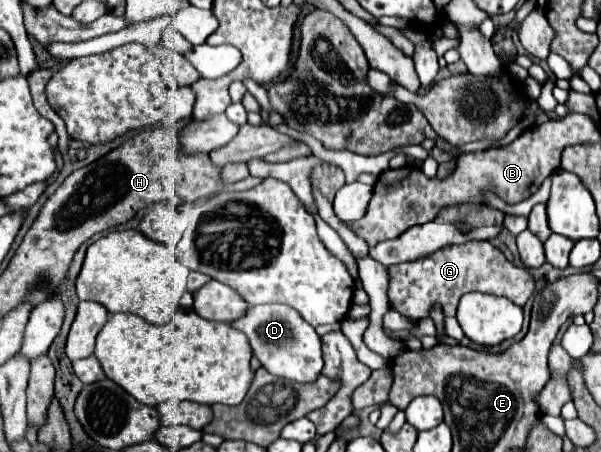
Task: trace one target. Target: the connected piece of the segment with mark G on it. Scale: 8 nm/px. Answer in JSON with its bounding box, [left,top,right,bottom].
[388,242,534,322]

